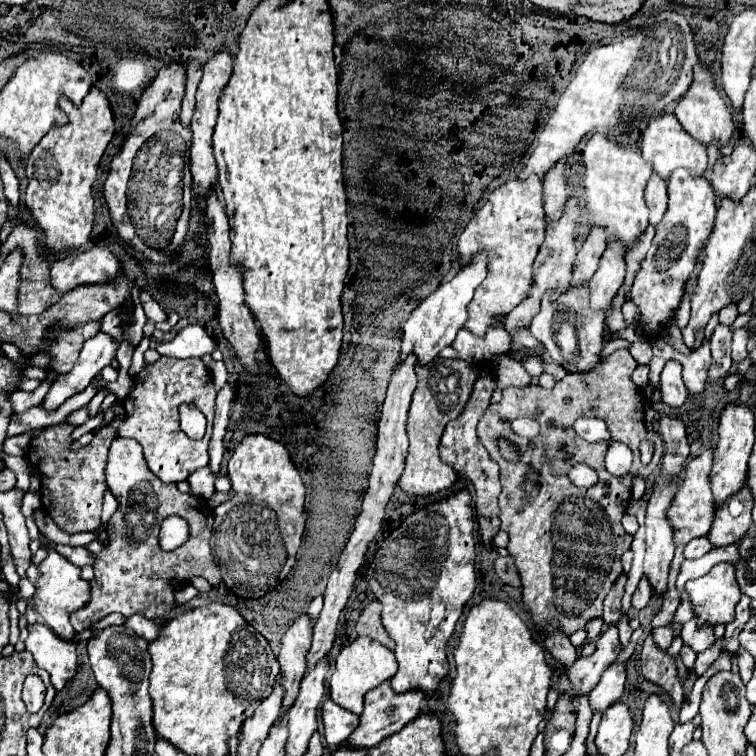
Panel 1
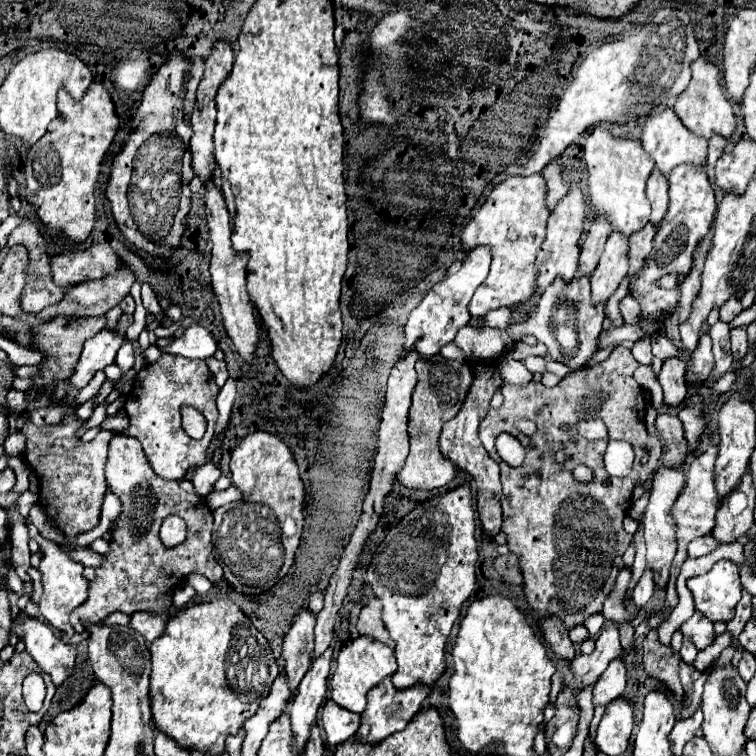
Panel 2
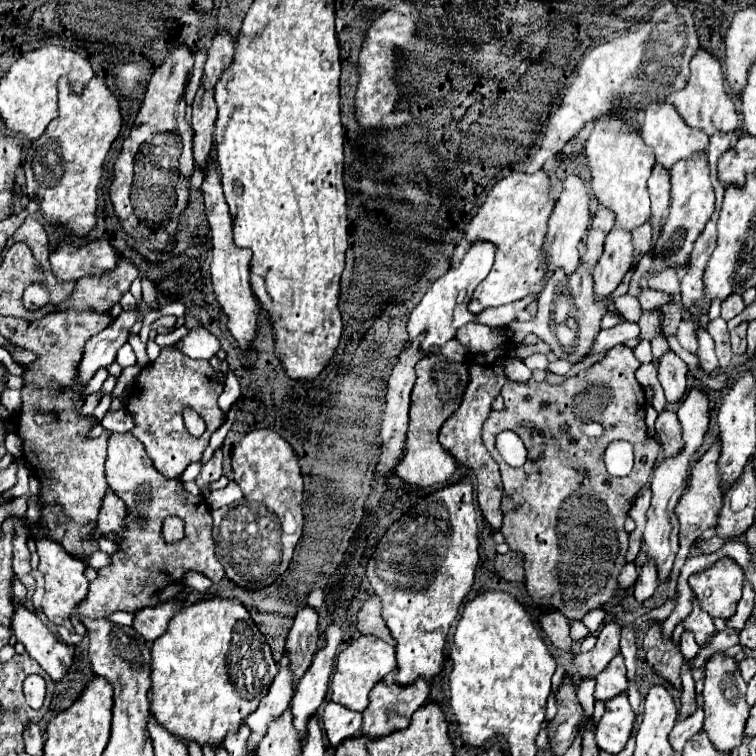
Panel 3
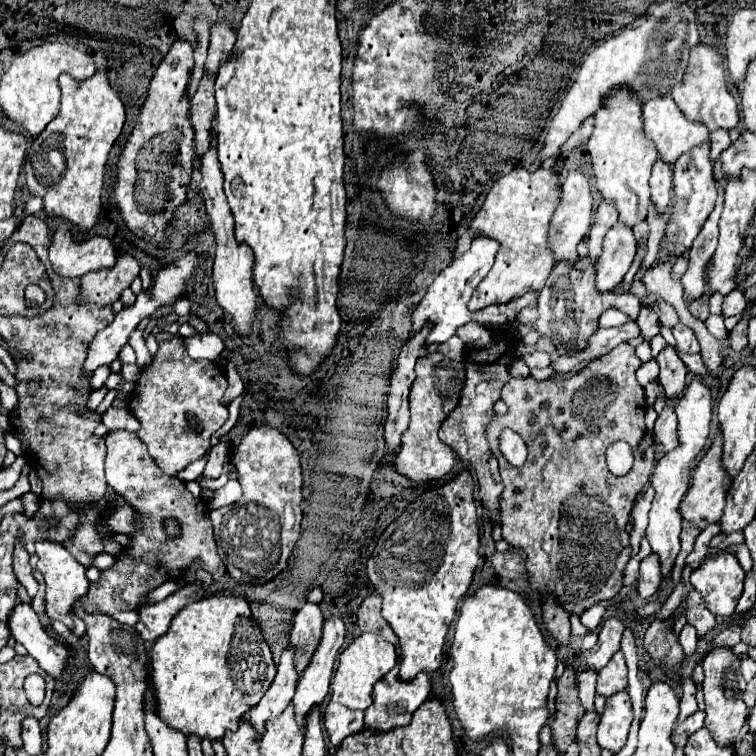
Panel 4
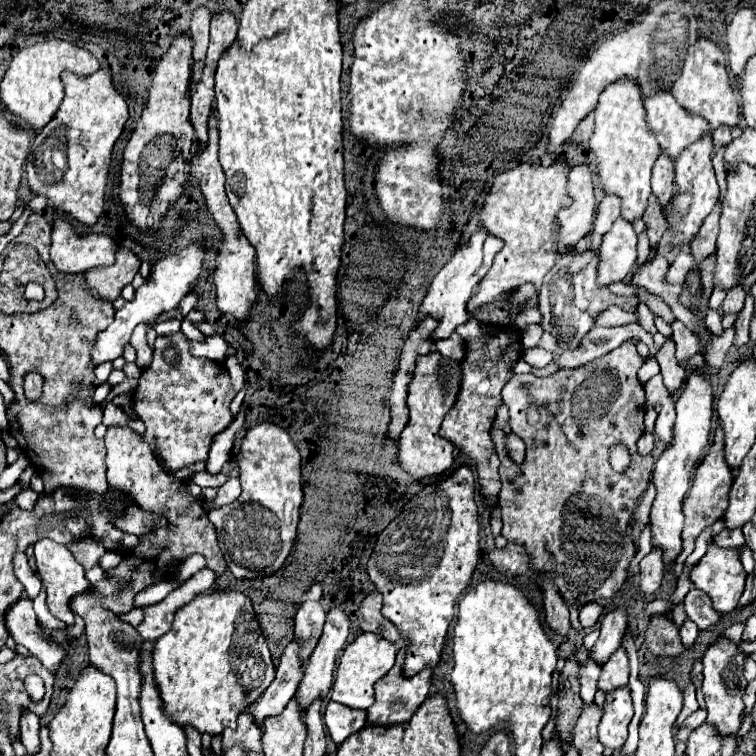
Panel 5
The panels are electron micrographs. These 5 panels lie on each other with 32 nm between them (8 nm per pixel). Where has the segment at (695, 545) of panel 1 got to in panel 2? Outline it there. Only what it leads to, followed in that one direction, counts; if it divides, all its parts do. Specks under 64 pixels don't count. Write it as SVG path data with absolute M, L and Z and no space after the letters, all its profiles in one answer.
M702 536L702 538L696 538L688 544L688 558L698 558L698 556L704 556L704 554L710 554L712 550L716 550L720 546L720 542L712 536Z

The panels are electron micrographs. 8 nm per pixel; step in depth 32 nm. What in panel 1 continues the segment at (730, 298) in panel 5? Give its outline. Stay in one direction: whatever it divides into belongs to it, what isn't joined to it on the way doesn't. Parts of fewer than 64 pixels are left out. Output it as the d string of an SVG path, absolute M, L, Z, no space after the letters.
M732 302L732 304L724 306L718 314L720 314L720 322L726 324L726 326L730 326L730 324L736 320L736 316L738 316L738 304Z

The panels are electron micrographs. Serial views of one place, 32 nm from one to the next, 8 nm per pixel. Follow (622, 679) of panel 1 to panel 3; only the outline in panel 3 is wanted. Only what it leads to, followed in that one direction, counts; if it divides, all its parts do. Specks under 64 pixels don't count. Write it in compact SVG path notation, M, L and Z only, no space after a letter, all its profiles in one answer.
M618 654L616 658L610 660L610 664L596 676L596 692L594 696L598 700L610 700L616 694L624 692L628 688L626 682L626 666L624 666L624 656Z

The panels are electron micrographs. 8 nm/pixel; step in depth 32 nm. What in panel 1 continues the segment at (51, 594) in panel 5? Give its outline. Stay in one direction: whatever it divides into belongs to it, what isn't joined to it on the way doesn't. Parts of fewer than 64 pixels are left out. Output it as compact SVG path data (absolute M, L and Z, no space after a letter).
M42 544L48 550L46 560L42 560L38 565L40 577L38 579L38 594L32 598L32 604L36 606L36 610L40 612L40 616L44 618L44 622L62 638L62 640L70 640L74 636L74 628L70 626L68 618L74 610L82 608L88 600L90 600L90 584L86 580L82 580L80 572L82 568L68 562L60 552L56 552L52 546Z

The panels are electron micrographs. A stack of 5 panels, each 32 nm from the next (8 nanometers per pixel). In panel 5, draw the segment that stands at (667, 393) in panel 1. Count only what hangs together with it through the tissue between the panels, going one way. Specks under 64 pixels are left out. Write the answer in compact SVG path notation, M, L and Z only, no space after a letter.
M666 338L666 342L662 344L662 348L660 348L658 356L656 356L658 358L658 364L660 364L660 372L664 376L664 384L666 384L666 388L670 392L676 392L682 386L684 376L686 376L684 368L678 366L678 362L674 358L674 350L676 350L674 340L672 338Z

